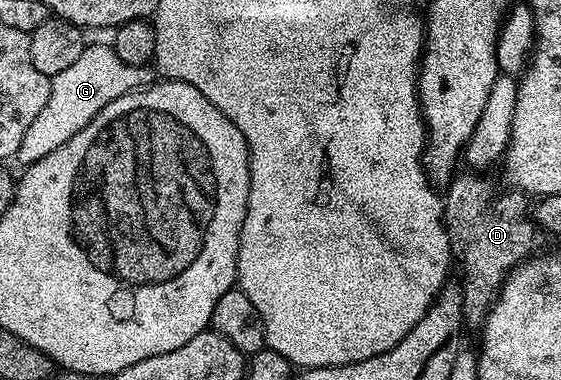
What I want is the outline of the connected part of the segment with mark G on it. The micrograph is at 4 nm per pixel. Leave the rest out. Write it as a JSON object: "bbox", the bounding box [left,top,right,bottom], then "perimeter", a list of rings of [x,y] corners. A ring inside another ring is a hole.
{"bbox":[16,44,156,167],"perimeter":[[[87,44],[86,50],[80,55],[80,59],[76,59],[76,63],[69,65],[65,71],[60,71],[60,75],[50,78],[48,103],[44,103],[40,115],[36,115],[32,127],[28,127],[24,139],[20,139],[20,147],[16,154],[19,166],[25,167],[44,159],[44,155],[56,151],[56,147],[60,147],[60,143],[68,143],[68,139],[72,139],[72,135],[76,135],[76,131],[84,131],[84,127],[88,127],[88,123],[92,123],[92,119],[96,119],[96,115],[100,115],[100,111],[104,111],[104,107],[108,107],[108,103],[112,103],[112,99],[120,99],[120,95],[128,95],[136,92],[137,89],[144,89],[148,85],[153,85],[155,80],[156,73],[150,65],[124,63],[124,59],[120,59],[120,55],[109,44]]]}

